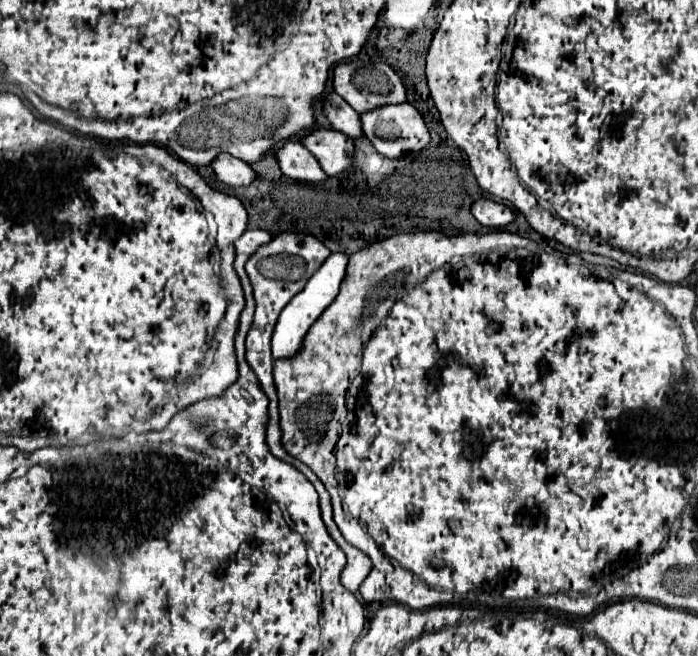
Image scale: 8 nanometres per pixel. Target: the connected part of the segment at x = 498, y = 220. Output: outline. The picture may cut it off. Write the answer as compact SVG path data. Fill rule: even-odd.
M479 199L473 203L471 213L483 227L505 227L515 221L515 211L509 205L491 199Z

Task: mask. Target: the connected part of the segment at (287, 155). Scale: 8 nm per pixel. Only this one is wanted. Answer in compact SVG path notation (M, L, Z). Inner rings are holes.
M287 141L275 151L277 165L283 175L297 181L323 181L327 175L319 169L319 163L297 141Z

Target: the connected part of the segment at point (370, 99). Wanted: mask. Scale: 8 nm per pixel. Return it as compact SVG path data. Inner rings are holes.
M359 59L339 63L333 71L333 89L341 95L357 113L365 113L367 109L375 109L375 105L385 103L403 103L405 101L405 87L397 73L387 63L363 63Z

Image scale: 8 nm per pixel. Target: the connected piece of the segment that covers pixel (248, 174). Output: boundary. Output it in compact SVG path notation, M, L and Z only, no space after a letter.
M219 153L211 161L211 169L213 169L213 173L217 175L219 181L223 181L227 185L233 185L233 187L249 185L255 179L255 171L247 163L235 159L229 153Z

